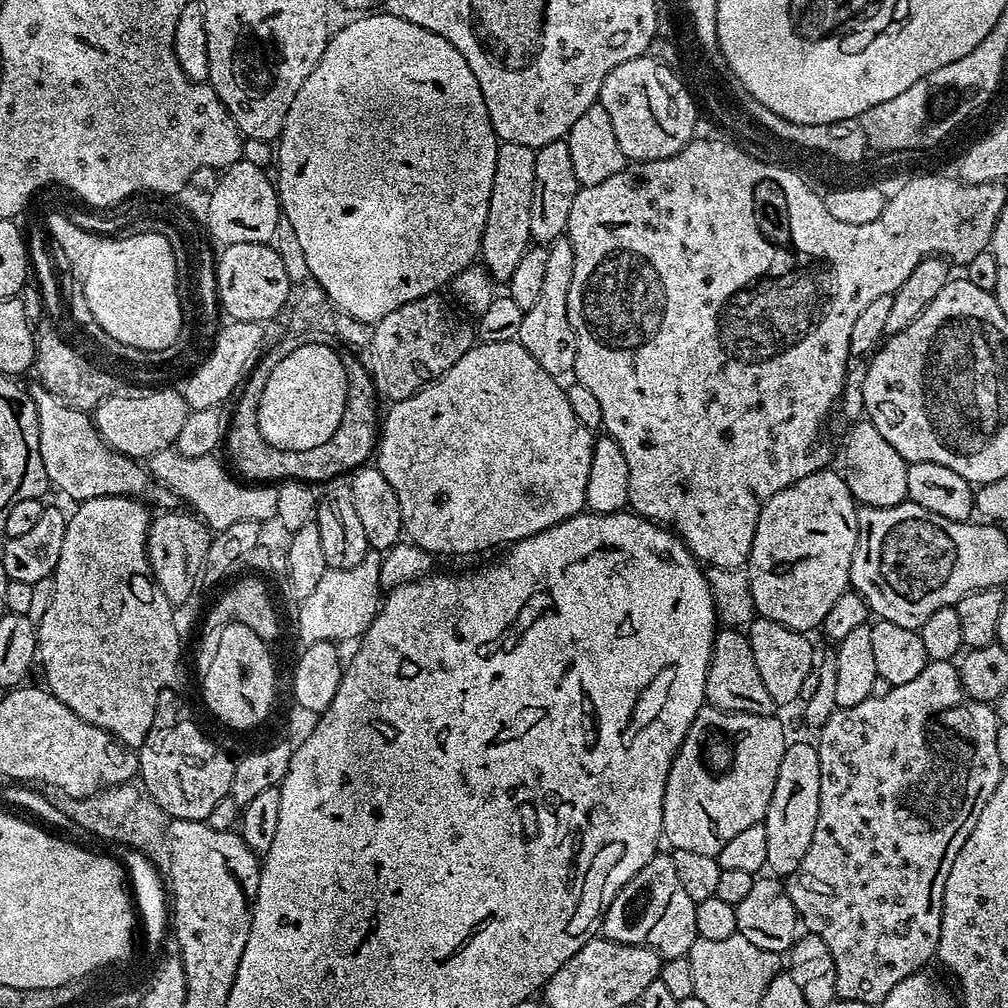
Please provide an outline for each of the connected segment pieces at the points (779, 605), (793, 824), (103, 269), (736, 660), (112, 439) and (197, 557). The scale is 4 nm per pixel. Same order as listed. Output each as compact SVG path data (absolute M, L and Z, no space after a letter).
M821 470L810 474L790 486L786 486L786 490L778 490L778 494L774 494L774 498L770 498L770 502L766 502L766 506L758 518L758 530L754 530L754 546L750 550L750 558L746 565L750 592L753 594L757 613L765 616L768 620L782 622L782 626L786 626L790 630L805 634L811 633L811 628L819 629L823 625L826 614L830 614L830 609L834 607L834 602L838 602L838 598L842 598L842 594L849 591L852 579L852 563L854 562L854 554L860 537L860 514L857 502L852 497L848 481L844 479L839 471L832 471Z
M789 743L786 754L782 758L782 766L778 766L778 782L774 782L774 794L770 798L768 812L764 815L764 829L766 830L766 865L769 873L780 878L791 877L798 870L802 858L806 858L806 850L810 850L810 838L814 838L814 822L818 822L818 802L820 801L820 787L822 774L820 773L820 759L816 753L816 744Z
M137 234L134 238L117 235L115 240L102 241L93 252L91 249L87 253L82 281L92 324L104 330L110 338L126 346L138 347L149 354L172 346L184 325L176 283L175 254L170 242L162 234Z
M727 626L717 631L716 645L712 648L710 670L706 674L704 699L711 707L723 712L755 716L773 715L772 699L762 683L762 674L758 674L758 666L754 662L754 650L750 650L750 642L743 631Z
M179 387L156 388L153 392L128 395L106 398L94 409L96 429L100 431L100 436L114 451L133 458L147 458L158 450L173 447L190 411L183 391Z
M164 510L159 513L160 517L153 519L148 527L148 564L152 567L152 579L164 591L166 598L173 606L184 604L196 592L196 579L201 579L204 564L207 562L207 551L210 550L213 533L207 524L199 516L191 511L172 512Z

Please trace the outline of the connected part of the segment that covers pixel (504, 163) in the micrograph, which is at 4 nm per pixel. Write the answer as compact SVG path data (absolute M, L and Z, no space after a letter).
M503 142L496 149L494 186L490 186L490 210L480 239L479 259L496 282L507 282L533 243L530 234L530 205L534 203L534 162L536 149Z

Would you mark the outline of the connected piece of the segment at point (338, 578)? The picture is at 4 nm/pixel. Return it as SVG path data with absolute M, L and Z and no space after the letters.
M370 550L358 566L344 571L330 570L322 574L319 592L315 596L308 596L299 605L300 621L296 624L296 632L304 639L305 645L323 640L355 641L363 636L365 630L372 625L382 603L381 559L381 553Z

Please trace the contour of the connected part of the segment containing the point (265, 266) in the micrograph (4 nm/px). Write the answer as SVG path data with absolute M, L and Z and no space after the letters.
M238 242L227 245L221 252L215 261L216 295L219 296L219 307L225 317L228 315L229 321L259 324L269 322L280 311L285 311L293 283L271 243Z

